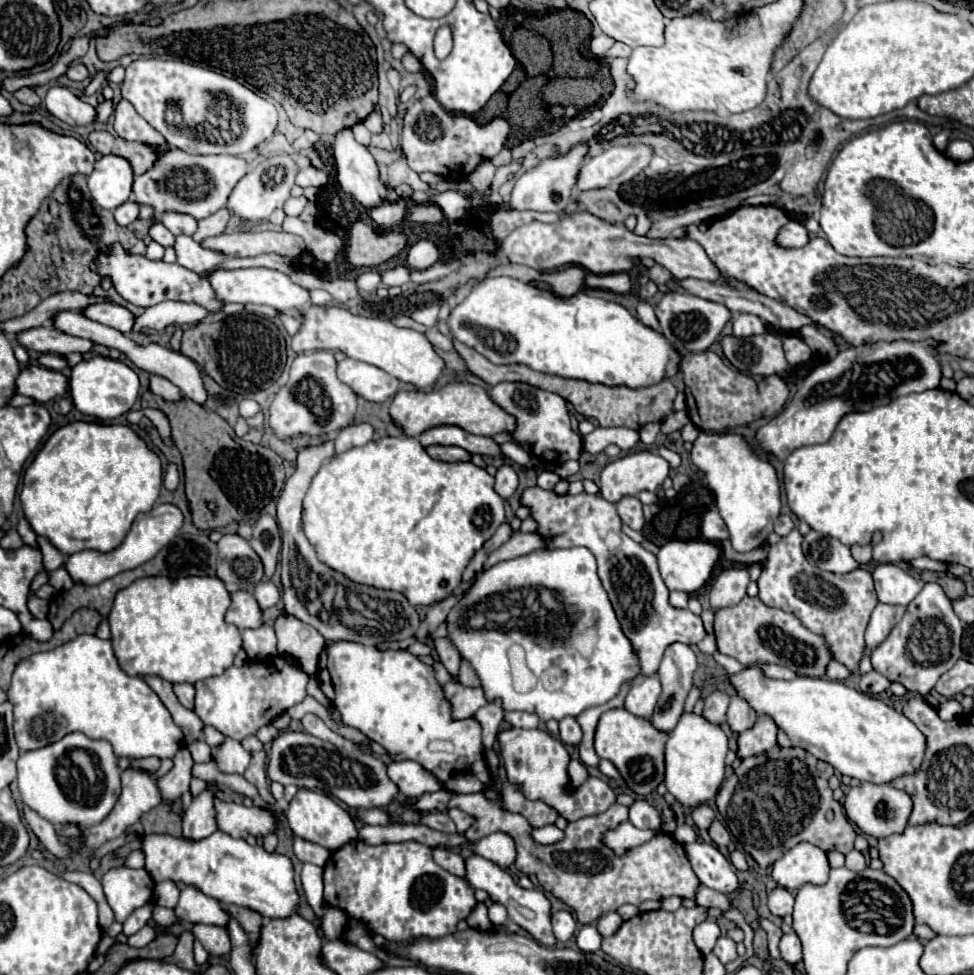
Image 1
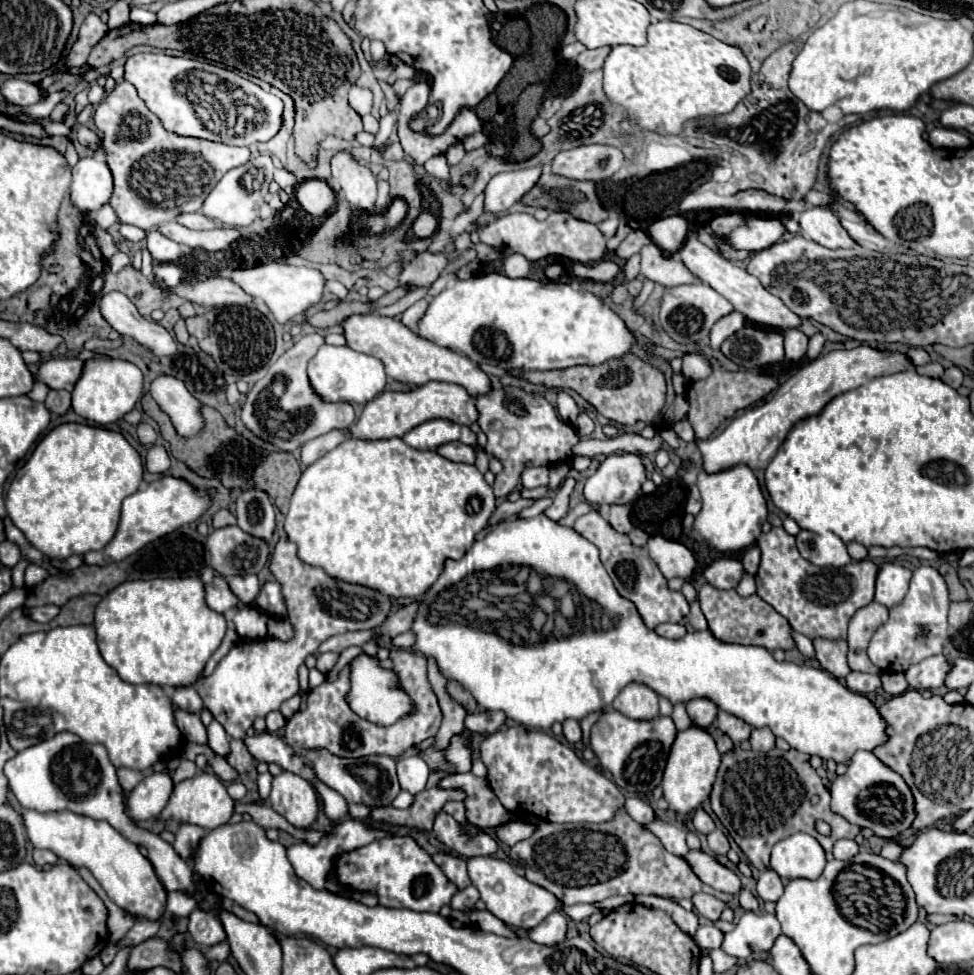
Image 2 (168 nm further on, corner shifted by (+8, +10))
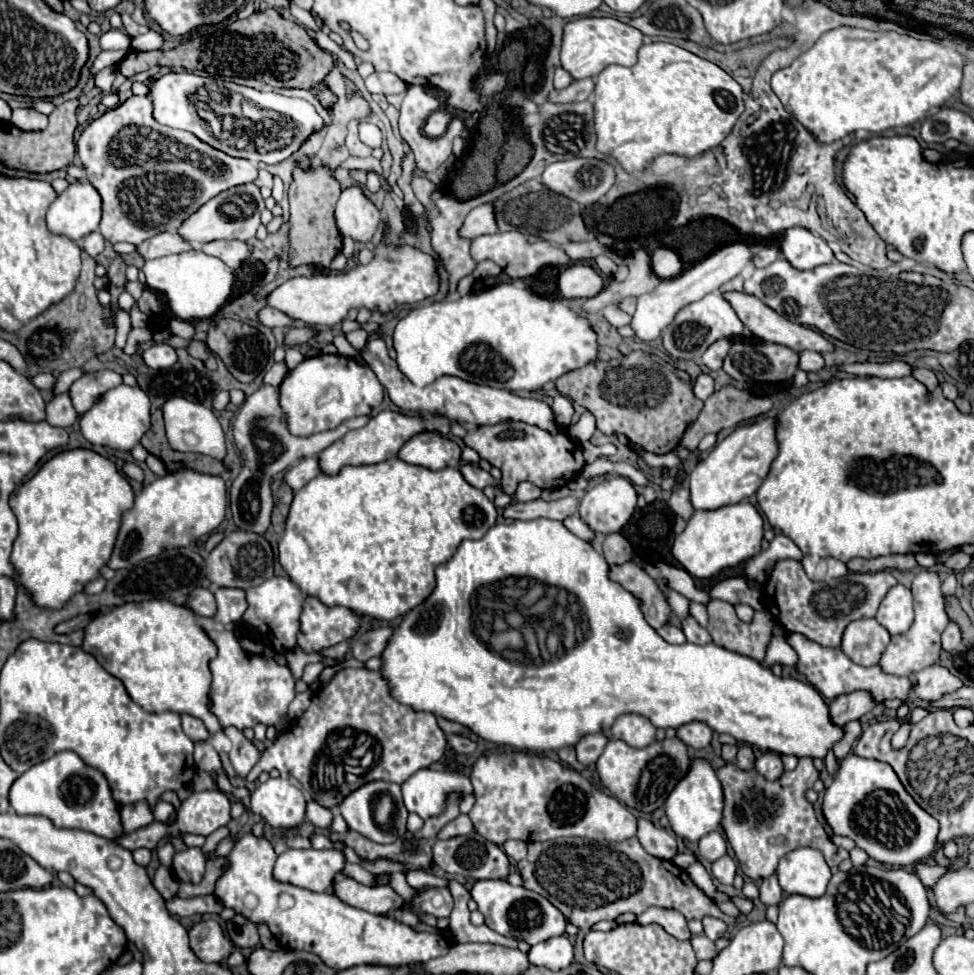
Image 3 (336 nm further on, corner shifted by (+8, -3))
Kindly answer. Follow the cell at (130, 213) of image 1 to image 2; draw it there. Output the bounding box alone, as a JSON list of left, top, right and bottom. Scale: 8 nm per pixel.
[95,205,117,229]

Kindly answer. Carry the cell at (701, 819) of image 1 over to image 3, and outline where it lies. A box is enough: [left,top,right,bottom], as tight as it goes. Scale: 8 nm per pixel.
[699,832,727,862]

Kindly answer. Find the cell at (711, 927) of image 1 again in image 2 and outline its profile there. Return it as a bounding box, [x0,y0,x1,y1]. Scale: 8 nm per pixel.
[635,895,699,935]

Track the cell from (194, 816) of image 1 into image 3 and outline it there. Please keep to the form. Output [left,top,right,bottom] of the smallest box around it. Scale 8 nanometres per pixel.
[173,848,205,882]

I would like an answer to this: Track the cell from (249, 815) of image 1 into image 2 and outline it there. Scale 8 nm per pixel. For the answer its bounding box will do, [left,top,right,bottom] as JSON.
[159,771,233,831]

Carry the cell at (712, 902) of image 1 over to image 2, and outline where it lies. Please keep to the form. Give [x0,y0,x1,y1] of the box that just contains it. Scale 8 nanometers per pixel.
[693,893,725,921]

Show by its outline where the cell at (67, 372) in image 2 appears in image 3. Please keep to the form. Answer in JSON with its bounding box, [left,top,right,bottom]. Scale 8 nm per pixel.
[69,370,123,414]

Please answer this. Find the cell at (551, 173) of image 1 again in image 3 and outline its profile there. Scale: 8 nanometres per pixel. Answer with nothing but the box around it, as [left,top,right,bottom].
[461,202,497,240]

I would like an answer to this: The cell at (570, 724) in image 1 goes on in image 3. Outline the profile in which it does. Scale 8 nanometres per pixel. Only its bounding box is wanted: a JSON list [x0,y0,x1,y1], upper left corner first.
[575,734,607,764]

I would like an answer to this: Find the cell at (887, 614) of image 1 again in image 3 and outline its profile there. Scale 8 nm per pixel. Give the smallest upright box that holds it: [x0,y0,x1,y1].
[841,618,889,666]

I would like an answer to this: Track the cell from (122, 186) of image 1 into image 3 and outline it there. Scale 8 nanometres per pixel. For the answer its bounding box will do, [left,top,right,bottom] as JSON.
[47,182,101,242]

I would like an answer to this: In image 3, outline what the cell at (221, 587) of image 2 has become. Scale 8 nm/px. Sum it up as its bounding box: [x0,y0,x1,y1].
[187,588,217,618]

